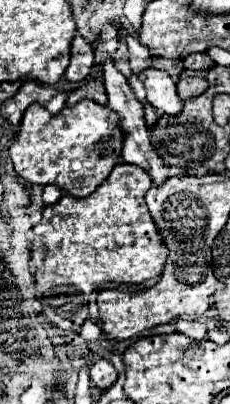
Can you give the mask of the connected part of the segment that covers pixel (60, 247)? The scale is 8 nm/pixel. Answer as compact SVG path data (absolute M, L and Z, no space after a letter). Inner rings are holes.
M118 163L110 177L88 197L84 199L76 199L72 195L62 195L62 199L58 199L54 205L46 205L44 211L42 211L42 219L40 223L34 227L34 241L32 241L32 265L34 265L34 281L36 281L36 301L40 303L40 311L44 315L48 315L48 319L64 329L64 331L78 331L80 325L88 319L88 301L90 301L90 293L94 293L100 285L108 282L116 282L118 284L137 284L142 283L142 281L148 281L148 279L156 279L160 273L162 273L162 265L168 257L168 249L162 245L162 237L158 235L154 223L152 223L152 217L146 209L146 203L144 203L144 195L146 191L152 187L152 179L150 175L144 171L144 169L138 169L136 165L130 165L130 163Z

